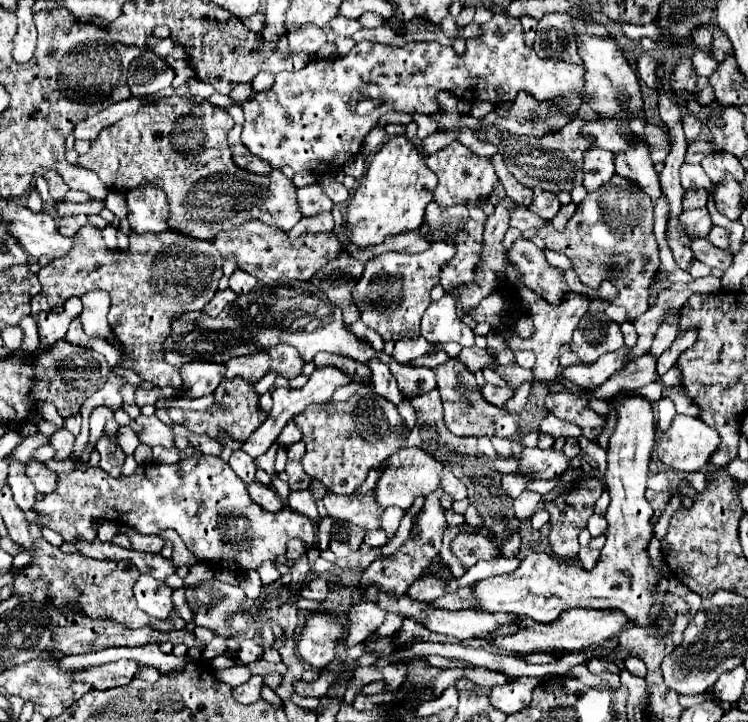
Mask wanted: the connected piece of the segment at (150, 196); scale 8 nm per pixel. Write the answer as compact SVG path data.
M144 184L126 194L128 220L132 230L150 232L150 210L164 210L164 192L154 184Z

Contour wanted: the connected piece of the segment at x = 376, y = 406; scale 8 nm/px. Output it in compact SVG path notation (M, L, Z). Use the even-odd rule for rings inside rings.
M360 390L348 402L332 402L306 408L294 418L304 432L306 454L302 466L310 478L324 482L330 492L352 494L360 484L364 484L370 470L378 470L390 454L402 448L404 420L400 418L396 406L386 398L378 396L374 390ZM322 456L322 468L320 466Z

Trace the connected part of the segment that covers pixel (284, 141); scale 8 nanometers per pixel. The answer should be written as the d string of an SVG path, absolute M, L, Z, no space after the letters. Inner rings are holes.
M496 12L494 18L486 24L480 24L480 36L468 40L468 50L464 54L456 54L452 46L440 46L436 42L418 42L408 44L404 48L388 48L372 42L358 42L346 56L336 60L312 60L298 72L280 72L270 90L260 92L254 100L242 106L244 112L244 130L242 142L250 148L252 154L268 160L274 168L290 166L294 172L310 170L330 174L332 170L340 170L348 160L352 160L366 138L366 134L376 126L378 118L390 110L396 112L418 112L418 114L436 114L440 110L440 102L436 94L440 90L452 92L460 100L480 100L490 104L500 104L514 100L518 92L526 92L536 100L550 100L554 96L562 96L570 90L584 92L584 66L574 66L568 62L552 62L540 60L534 48L524 44L522 26L518 18L506 16L504 12ZM366 88L380 88L378 104L372 112L360 114L358 104L368 100Z

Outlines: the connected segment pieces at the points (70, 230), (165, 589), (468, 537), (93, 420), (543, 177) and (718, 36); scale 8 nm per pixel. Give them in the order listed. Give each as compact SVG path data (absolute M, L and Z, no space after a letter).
M72 216L72 218L60 218L58 220L58 232L64 236L74 236L82 226L86 224L86 216Z
M142 574L134 584L134 598L138 602L138 608L158 620L166 620L172 614L170 596L172 588L166 582L156 580L148 574Z
M460 532L452 540L452 552L464 562L464 566L474 566L480 560L492 560L498 556L492 542L482 534L468 534Z
M104 406L94 408L94 412L90 416L90 440L88 440L88 444L92 448L94 448L94 442L102 436L102 430L104 430L104 424L106 424L108 418L112 418L112 410L110 408L104 408Z
M574 118L560 132L548 134L542 138L534 136L514 136L510 132L498 132L494 126L488 128L488 140L498 146L498 152L504 156L504 162L510 174L524 186L544 186L548 192L570 192L576 184L582 184L582 164L584 152L594 146L594 138L582 132L582 118Z
M714 28L714 46L712 46L712 56L722 62L726 54L732 54L732 44L728 44L728 36L720 28Z

